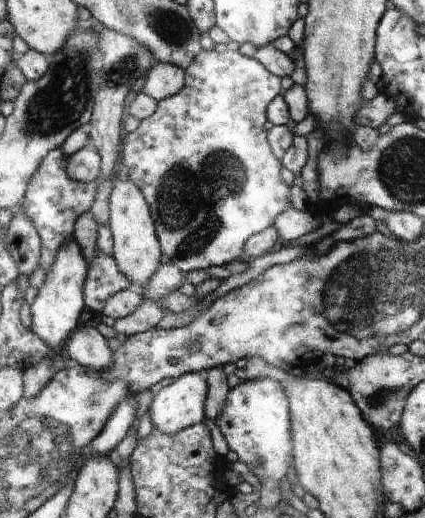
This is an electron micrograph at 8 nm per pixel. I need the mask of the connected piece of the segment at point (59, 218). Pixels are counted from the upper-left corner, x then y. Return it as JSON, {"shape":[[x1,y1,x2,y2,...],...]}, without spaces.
{"shape":[[60,148,53,149,41,161,40,168,31,178,31,184,25,193,22,206,31,222,35,225,42,242,39,266,45,271,51,270,57,254,65,244,75,236,75,222,83,214,90,212,96,198,97,180,83,183,70,178,67,171,67,156]]}

